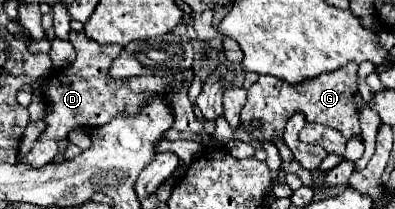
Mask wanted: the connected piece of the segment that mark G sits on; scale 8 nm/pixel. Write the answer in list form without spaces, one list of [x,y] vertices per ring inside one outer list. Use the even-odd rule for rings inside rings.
[[[350,62],[344,68],[338,68],[334,72],[326,72],[322,76],[304,80],[300,84],[290,84],[286,80],[278,80],[276,76],[260,76],[258,82],[248,90],[248,100],[242,108],[240,120],[246,124],[246,128],[258,138],[258,140],[272,140],[272,136],[280,136],[284,132],[286,120],[294,114],[294,112],[304,112],[308,122],[318,122],[318,124],[326,124],[330,128],[342,130],[342,134],[346,138],[352,138],[356,134],[360,134],[360,126],[358,126],[358,112],[352,104],[352,94],[358,88],[356,80],[358,80],[358,64]],[[252,120],[262,120],[264,124],[264,132],[260,136],[258,130],[250,128]]]

